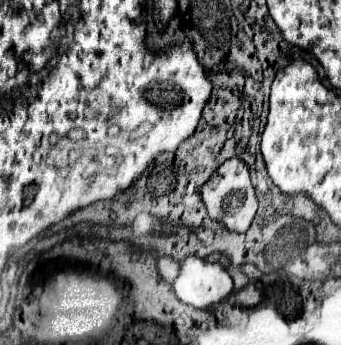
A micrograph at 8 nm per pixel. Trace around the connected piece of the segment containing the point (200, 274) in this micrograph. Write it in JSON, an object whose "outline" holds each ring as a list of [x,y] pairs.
{"outline":[[[191,255],[183,261],[173,289],[183,303],[207,309],[231,295],[233,279],[221,263],[207,263]]]}

